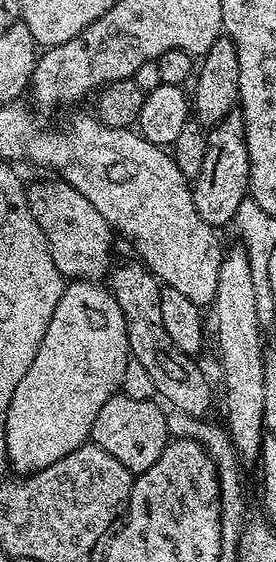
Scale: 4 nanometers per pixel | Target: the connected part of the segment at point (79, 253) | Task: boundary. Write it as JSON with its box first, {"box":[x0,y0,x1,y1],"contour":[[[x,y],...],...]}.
{"box":[26,181,113,280],"contour":[[[54,181],[35,182],[32,186],[30,183],[26,187],[27,203],[33,212],[33,220],[37,220],[41,232],[45,232],[53,264],[57,264],[57,272],[61,272],[67,280],[102,279],[102,274],[106,275],[113,266],[112,228],[105,216],[101,216],[101,212],[97,212],[97,208],[93,208],[85,196],[81,196],[81,192],[77,192],[67,182]]]}

